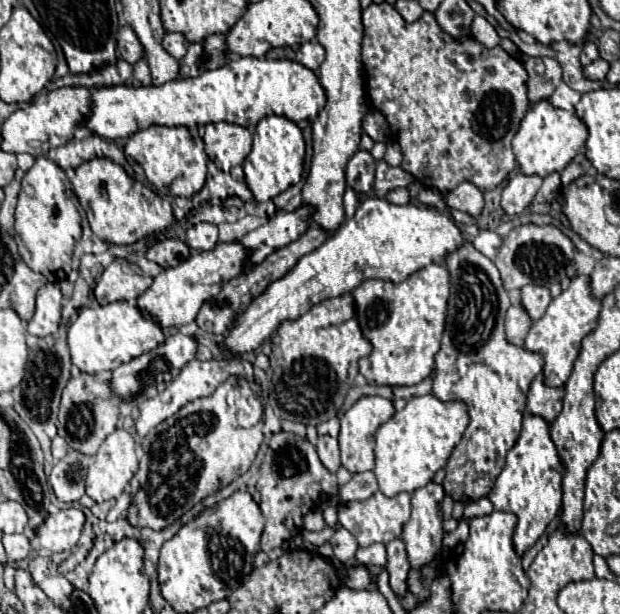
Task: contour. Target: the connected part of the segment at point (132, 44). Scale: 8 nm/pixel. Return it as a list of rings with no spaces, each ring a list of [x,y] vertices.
[[[120,26],[118,28],[118,34],[116,34],[116,50],[120,52],[120,56],[130,62],[130,64],[136,64],[136,60],[140,60],[144,56],[144,50],[142,50],[142,44],[138,40],[138,36],[132,32],[130,26]]]

